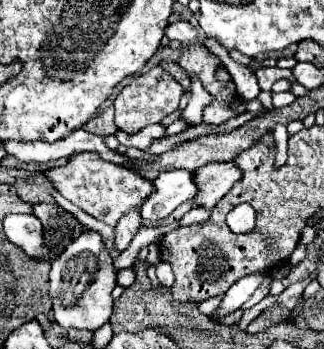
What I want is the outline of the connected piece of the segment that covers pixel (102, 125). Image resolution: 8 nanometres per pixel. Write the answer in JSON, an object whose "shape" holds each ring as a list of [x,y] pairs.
{"shape":[[[107,107],[107,109],[99,111],[95,115],[95,119],[91,119],[89,123],[83,125],[83,129],[89,131],[89,133],[99,133],[101,137],[113,135],[117,131],[117,125],[113,123],[113,107]]]}

